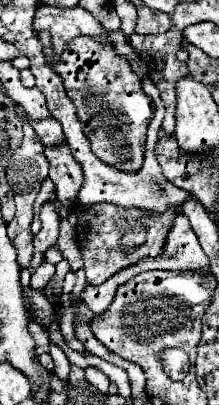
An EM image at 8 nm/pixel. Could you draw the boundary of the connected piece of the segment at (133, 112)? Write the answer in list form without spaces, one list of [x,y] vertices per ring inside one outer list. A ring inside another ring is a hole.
[[[48,32],[40,34],[40,42],[44,44],[46,60],[64,80],[66,94],[76,106],[82,132],[90,140],[92,152],[104,164],[120,172],[136,174],[144,162],[146,130],[154,114],[154,102],[144,94],[140,78],[128,68],[126,60],[120,60],[120,56],[108,48],[108,44],[96,44],[93,38],[78,36],[72,39],[58,62],[54,62],[54,48]]]

